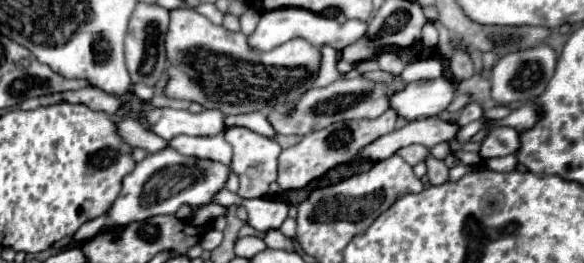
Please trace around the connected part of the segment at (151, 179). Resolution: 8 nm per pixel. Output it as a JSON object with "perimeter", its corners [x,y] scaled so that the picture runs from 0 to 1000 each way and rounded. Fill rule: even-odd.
{"perimeter":[[[286,559],[276,582],[252,589],[245,612],[235,620],[228,658],[211,673],[211,711],[204,749],[183,802],[187,848],[204,871],[228,840],[248,840],[259,817],[296,817],[313,772],[327,787],[361,772],[365,741],[385,711],[392,635],[365,612],[344,612],[334,597],[317,597],[300,567]]]}

